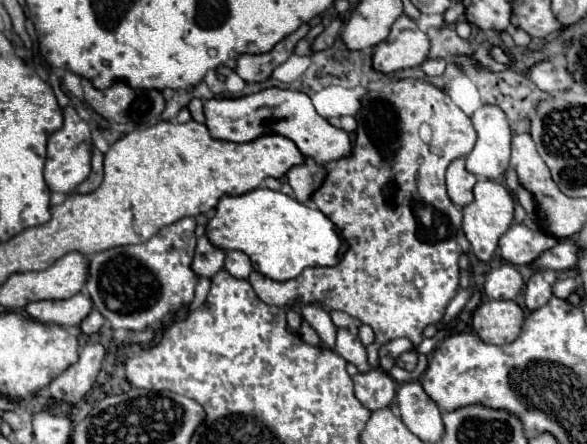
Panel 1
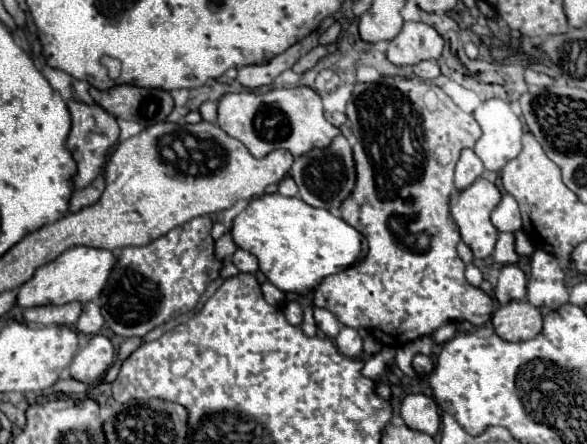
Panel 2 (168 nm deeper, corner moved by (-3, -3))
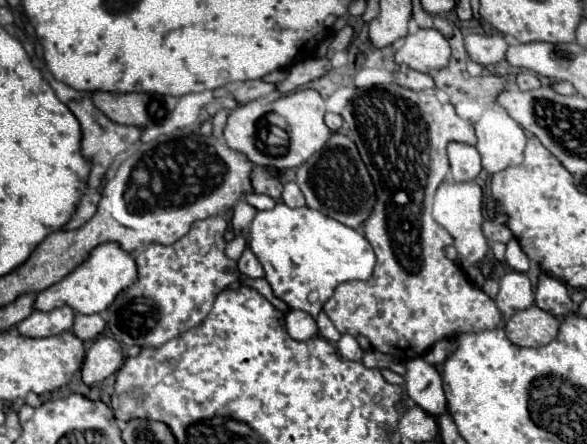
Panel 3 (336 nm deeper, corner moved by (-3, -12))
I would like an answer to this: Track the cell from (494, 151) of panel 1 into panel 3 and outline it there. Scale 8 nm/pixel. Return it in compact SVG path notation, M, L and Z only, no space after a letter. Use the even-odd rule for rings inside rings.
M498 106L488 108L480 116L480 120L472 126L476 128L476 136L478 136L476 148L482 156L482 168L488 174L494 174L508 166L520 164L528 138L534 136L534 134L522 130L522 126L516 124L508 116L508 112Z

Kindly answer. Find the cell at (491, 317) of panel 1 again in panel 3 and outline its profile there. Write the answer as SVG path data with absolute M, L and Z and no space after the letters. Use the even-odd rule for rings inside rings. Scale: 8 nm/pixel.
M530 306L522 312L516 312L508 324L506 334L518 346L538 348L552 342L558 336L560 320L538 306Z

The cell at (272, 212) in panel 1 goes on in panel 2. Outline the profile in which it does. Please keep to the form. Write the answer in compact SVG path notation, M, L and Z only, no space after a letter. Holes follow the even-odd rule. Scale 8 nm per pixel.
M264 193L252 199L248 207L232 221L230 235L234 243L258 257L260 271L282 291L312 291L326 275L340 273L360 257L362 235L328 209L316 209L302 203L300 197Z

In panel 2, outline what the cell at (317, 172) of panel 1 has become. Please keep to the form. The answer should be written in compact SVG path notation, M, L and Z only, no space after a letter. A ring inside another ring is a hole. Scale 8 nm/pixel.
M340 135L340 139L334 139L334 145L330 147L314 149L302 157L296 157L290 169L290 177L296 181L302 201L306 201L312 207L322 207L338 215L338 207L346 199L346 195L350 195L350 191L354 189L354 179L356 179L354 159L348 139Z

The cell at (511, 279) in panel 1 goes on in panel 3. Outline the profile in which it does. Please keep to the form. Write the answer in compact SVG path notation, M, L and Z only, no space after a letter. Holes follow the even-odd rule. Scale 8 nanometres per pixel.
M508 272L500 278L500 292L496 296L498 310L510 318L518 310L526 310L534 304L532 282L522 272Z

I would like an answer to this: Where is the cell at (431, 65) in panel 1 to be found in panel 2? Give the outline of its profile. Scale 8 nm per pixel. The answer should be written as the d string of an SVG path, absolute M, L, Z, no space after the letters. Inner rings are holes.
M422 61L422 63L418 63L418 65L414 65L414 73L418 75L418 77L422 77L422 79L436 79L438 75L440 75L440 67L438 67L438 63L436 61Z

